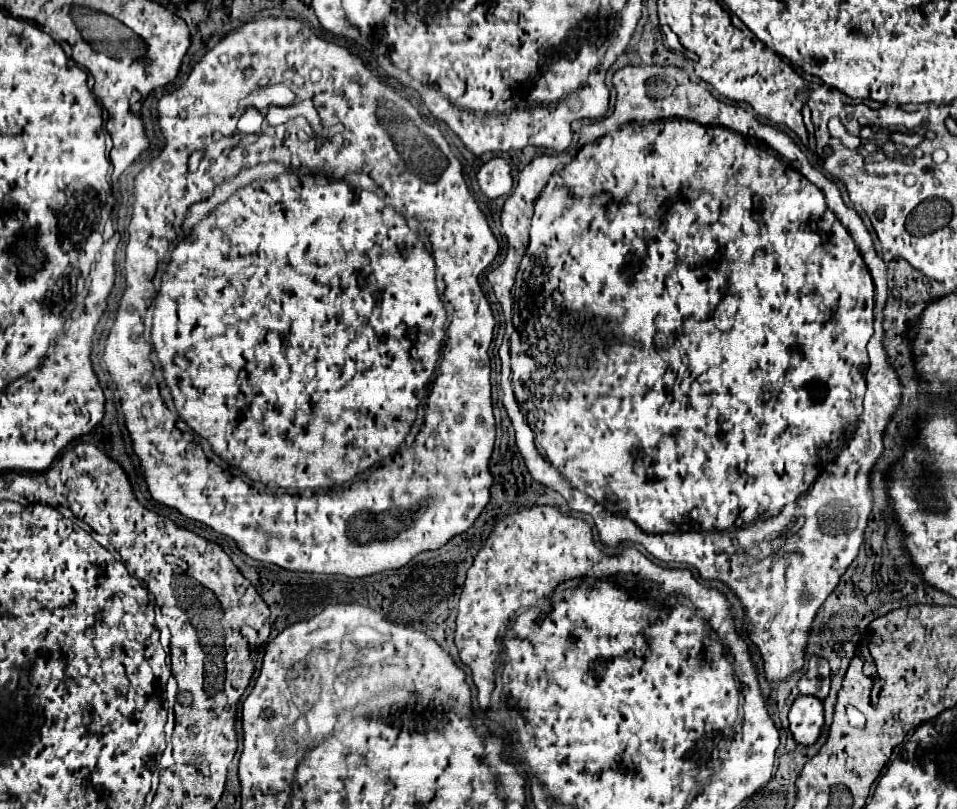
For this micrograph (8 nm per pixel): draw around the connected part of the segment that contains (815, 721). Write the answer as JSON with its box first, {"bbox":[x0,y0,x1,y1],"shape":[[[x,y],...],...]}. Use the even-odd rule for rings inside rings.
{"bbox":[789,696,823,746],"shape":[[[799,696],[789,712],[789,730],[799,746],[811,746],[821,736],[823,704],[813,696]]]}

